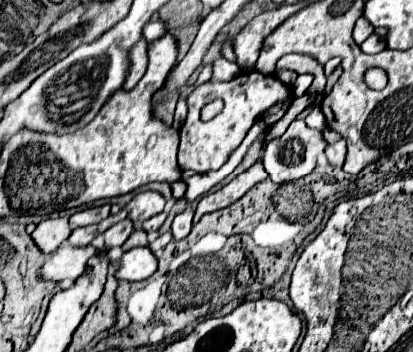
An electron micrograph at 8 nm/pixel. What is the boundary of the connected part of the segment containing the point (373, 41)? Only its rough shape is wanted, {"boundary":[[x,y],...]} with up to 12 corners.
{"boundary":[[372,33],[362,44],[367,54],[386,48],[386,41]]}

